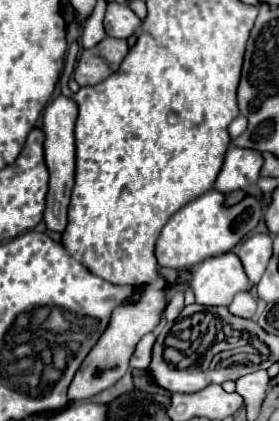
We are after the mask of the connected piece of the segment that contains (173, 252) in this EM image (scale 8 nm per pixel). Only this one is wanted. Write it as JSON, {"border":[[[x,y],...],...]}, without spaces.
{"border":[[[210,190],[200,198],[188,202],[180,208],[164,226],[158,242],[156,242],[156,260],[164,268],[188,268],[198,262],[230,252],[262,218],[262,202],[256,196],[248,196],[240,204],[226,208],[224,194]]]}

